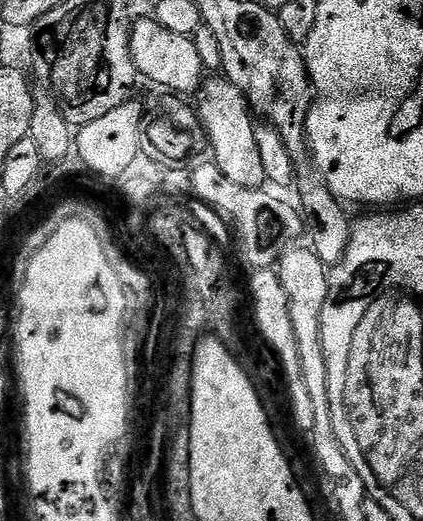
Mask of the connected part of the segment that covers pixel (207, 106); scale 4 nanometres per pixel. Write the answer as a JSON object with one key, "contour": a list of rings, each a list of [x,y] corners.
{"contour":[[[211,76],[202,83],[198,98],[199,119],[207,133],[210,153],[215,153],[215,165],[226,178],[233,180],[233,184],[241,184],[241,188],[260,189],[267,182],[267,177],[265,164],[261,164],[261,155],[257,153],[256,123],[251,122],[253,114],[248,107],[247,97],[226,77]]]}

